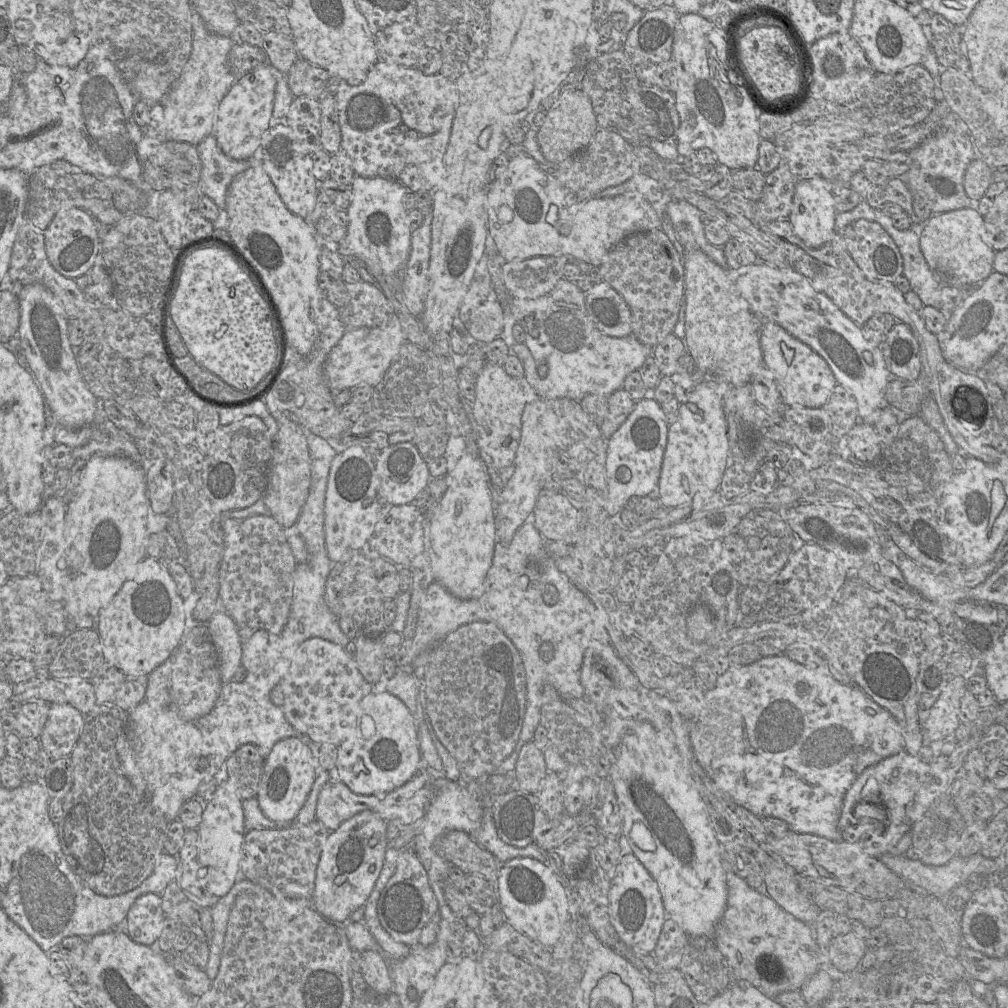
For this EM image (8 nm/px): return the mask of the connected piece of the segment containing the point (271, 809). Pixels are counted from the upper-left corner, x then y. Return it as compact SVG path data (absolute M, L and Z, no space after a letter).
M287 737L277 741L264 760L257 800L263 813L276 825L287 825L303 807L319 772L316 744L299 737Z

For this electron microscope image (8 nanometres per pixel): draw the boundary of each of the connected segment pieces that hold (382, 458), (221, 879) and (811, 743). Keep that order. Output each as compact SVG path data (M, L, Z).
M400 442L382 449L379 457L375 460L375 468L378 493L392 505L413 503L431 479L428 464L413 442Z
M222 780L211 800L205 803L202 820L197 827L199 852L197 860L205 868L207 889L217 898L225 896L234 884L245 876L241 872L242 846L246 828L242 799L233 780Z
M785 654L761 657L748 665L731 665L718 677L714 689L705 692L704 708L700 715L688 722L689 735L694 756L716 786L732 801L745 807L754 815L775 817L787 822L792 831L811 833L831 840L842 840L839 819L847 790L867 767L904 750L904 737L901 725L893 715L877 704L862 689L837 681L828 670L808 668Z

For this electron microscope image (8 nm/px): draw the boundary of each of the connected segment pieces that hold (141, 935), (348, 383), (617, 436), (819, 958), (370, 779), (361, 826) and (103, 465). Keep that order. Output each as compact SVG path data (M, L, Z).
M143 894L134 901L127 913L127 934L133 941L150 946L158 940L164 918L161 895Z
M397 317L381 327L347 329L332 349L323 367L323 375L330 390L335 394L358 385L374 387L383 377L397 356L405 336Z
M653 398L636 401L625 422L607 439L605 472L608 486L606 510L613 517L632 496L650 495L658 485L661 466L668 439L669 424L661 404Z
M726 867L727 903L713 932L713 940L727 959L734 979L752 985L770 998L786 991L800 991L825 961L825 950L817 943L814 929L786 912L764 891L750 887Z
M373 692L363 699L354 710L355 720L349 734L339 744L334 773L349 789L360 795L386 794L408 782L418 771L420 751L418 732L414 716L396 696L384 692Z
M362 811L330 831L320 855L316 870L313 907L333 923L346 923L350 915L366 904L384 865L386 850L390 847L386 837L387 821L373 811Z
M94 455L87 460L76 494L67 503L64 526L67 561L78 571L75 593L81 613L96 618L147 556L149 511L146 475L141 464L123 456Z

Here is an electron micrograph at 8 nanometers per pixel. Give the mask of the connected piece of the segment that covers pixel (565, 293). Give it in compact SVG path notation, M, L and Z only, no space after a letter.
M562 278L548 293L535 299L512 297L510 309L516 323L525 331L524 343L537 363L547 363L544 385L531 385L545 400L568 398L580 401L585 395L608 397L623 388L625 378L639 370L652 347L640 342L634 335L622 338L600 332L592 323L586 307L585 294L575 283Z

